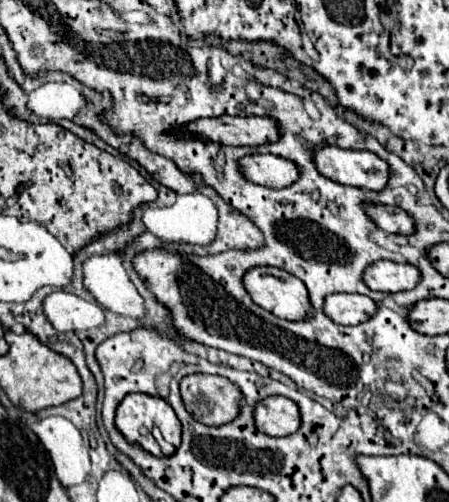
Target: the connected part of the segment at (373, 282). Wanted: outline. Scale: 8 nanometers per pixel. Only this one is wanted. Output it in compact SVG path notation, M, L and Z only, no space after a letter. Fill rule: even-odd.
M380 260L364 270L364 282L372 290L404 292L420 282L420 270L408 262L398 264L392 260Z

